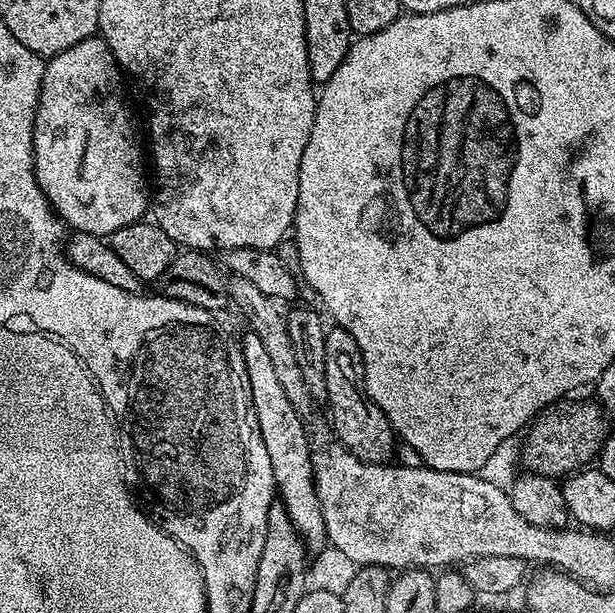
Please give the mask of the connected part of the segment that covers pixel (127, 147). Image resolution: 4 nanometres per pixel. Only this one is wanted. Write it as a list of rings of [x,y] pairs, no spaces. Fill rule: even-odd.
[[[94,35],[83,39],[79,43],[75,43],[75,47],[67,47],[67,51],[45,61],[41,94],[37,100],[37,114],[33,120],[33,170],[43,195],[49,200],[49,206],[56,211],[57,216],[65,222],[70,230],[78,233],[90,233],[102,239],[118,233],[123,227],[142,220],[151,205],[150,190],[141,189],[145,185],[145,169],[141,166],[141,149],[137,146],[137,133],[133,130],[133,117],[129,114],[128,103],[125,102],[125,85],[121,82],[121,77],[123,78],[123,70],[117,64],[115,55],[109,44],[105,42],[105,38]]]

